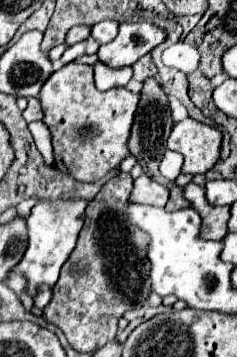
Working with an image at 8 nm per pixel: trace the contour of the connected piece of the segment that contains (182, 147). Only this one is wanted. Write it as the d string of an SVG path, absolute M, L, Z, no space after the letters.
M188 116L186 120L174 124L168 138L168 148L184 156L182 172L202 174L216 164L220 156L220 142L220 130L214 130L212 126Z

